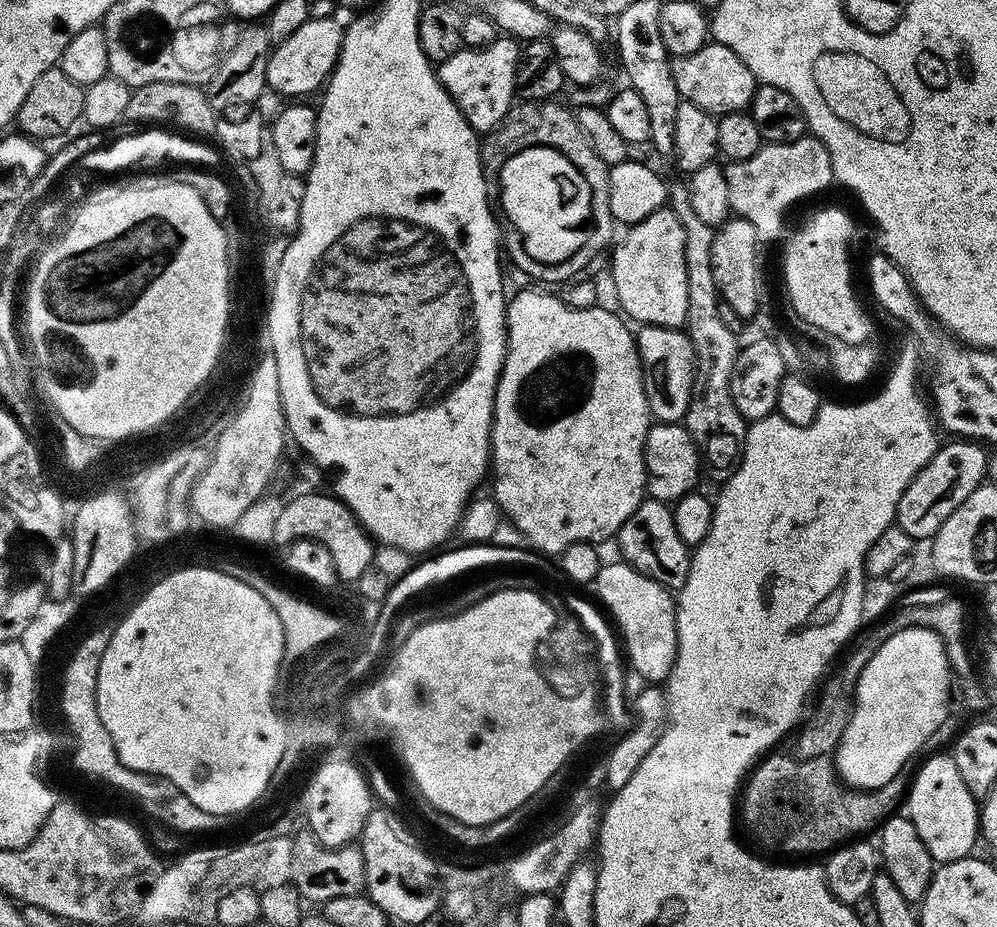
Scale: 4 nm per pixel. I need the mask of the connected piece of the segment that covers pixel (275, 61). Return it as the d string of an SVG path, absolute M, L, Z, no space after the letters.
M333 17L308 19L302 22L302 26L298 26L298 30L294 30L294 34L290 34L290 38L279 41L269 51L266 78L271 91L276 91L280 96L288 96L284 98L308 98L311 92L319 93L327 85L328 77L340 61L340 47L344 41L344 28L337 20Z

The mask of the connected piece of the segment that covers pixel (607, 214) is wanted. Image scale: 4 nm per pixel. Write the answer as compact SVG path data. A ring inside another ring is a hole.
M556 100L547 101L521 101L515 103L511 111L504 117L503 123L494 131L487 133L480 143L480 165L483 168L483 180L492 188L499 185L502 168L510 157L520 153L521 150L532 147L556 148L568 160L572 161L575 168L586 178L590 187L591 214L590 227L582 246L578 248L562 264L540 263L533 258L523 246L523 240L516 227L505 225L502 230L502 246L505 255L513 264L530 278L548 284L565 284L572 279L583 275L583 272L604 250L611 247L615 239L616 223L610 211L610 168L594 150L584 130L581 128L577 115ZM613 238L613 240L612 240ZM612 240L612 241L611 241Z

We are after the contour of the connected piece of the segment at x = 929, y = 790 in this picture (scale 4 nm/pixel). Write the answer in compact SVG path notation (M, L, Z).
M932 754L927 759L917 770L916 777L911 777L906 793L906 815L914 822L918 838L926 842L926 850L930 850L935 863L965 860L973 855L976 836L978 840L981 835L977 797L966 790L966 782L962 782L962 774L958 774L951 755Z

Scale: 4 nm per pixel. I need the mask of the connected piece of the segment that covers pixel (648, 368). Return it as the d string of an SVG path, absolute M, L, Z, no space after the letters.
M653 324L641 327L639 331L635 333L636 348L640 351L640 365L647 373L644 389L649 413L659 423L679 424L690 406L696 369L694 350L688 333L678 328L659 328Z

